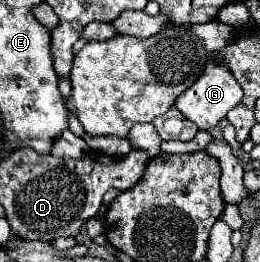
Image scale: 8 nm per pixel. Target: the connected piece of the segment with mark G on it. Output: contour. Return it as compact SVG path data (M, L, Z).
M210 59L208 67L202 71L200 79L196 79L196 83L188 91L184 91L176 99L174 105L186 119L194 121L200 131L208 131L208 129L216 127L226 117L226 113L242 101L242 95L244 95L242 87L236 83L234 75L226 67L222 67L222 65L218 65L216 61Z

